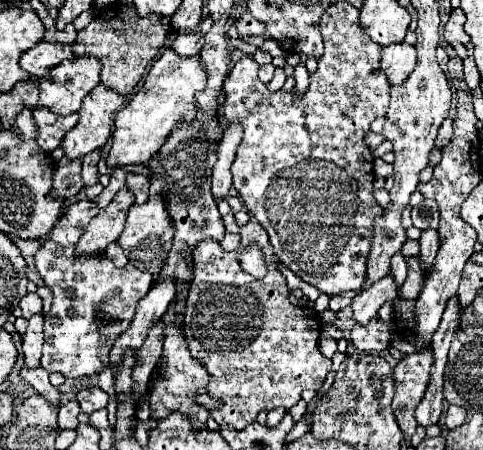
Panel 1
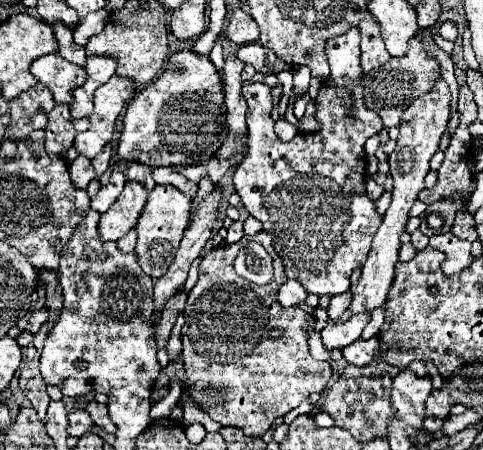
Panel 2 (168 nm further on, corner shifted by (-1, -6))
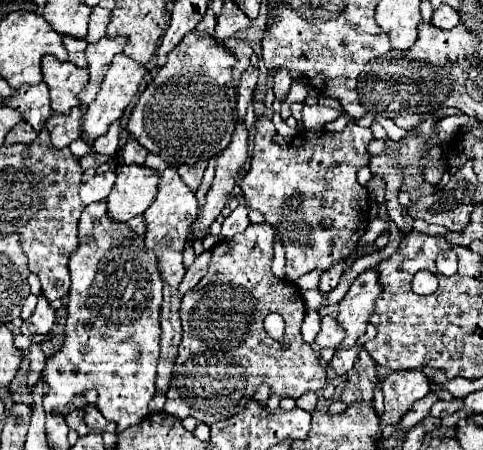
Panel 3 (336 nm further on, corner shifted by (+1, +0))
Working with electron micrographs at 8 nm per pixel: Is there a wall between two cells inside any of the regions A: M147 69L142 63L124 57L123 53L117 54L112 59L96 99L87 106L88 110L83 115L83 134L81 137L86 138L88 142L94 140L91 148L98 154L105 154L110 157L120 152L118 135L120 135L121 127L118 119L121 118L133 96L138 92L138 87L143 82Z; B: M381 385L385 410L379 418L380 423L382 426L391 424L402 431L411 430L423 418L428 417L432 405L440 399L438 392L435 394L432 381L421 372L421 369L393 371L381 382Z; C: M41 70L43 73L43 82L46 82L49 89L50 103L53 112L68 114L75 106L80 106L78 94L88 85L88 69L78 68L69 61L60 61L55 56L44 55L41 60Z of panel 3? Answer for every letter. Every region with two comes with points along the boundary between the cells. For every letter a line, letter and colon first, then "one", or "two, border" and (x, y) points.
A: two, border (117, 121), (114, 121), (102, 135), (94, 140)
B: two, border (433, 389), (418, 399), (407, 410), (396, 427)
C: one

